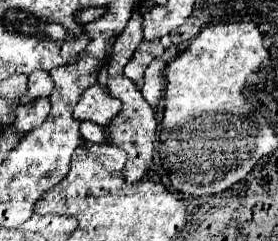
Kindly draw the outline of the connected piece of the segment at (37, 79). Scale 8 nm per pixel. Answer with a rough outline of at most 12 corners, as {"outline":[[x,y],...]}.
{"outline":[[33,71],[29,75],[29,89],[21,103],[37,97],[49,97],[53,79],[47,71]]}

